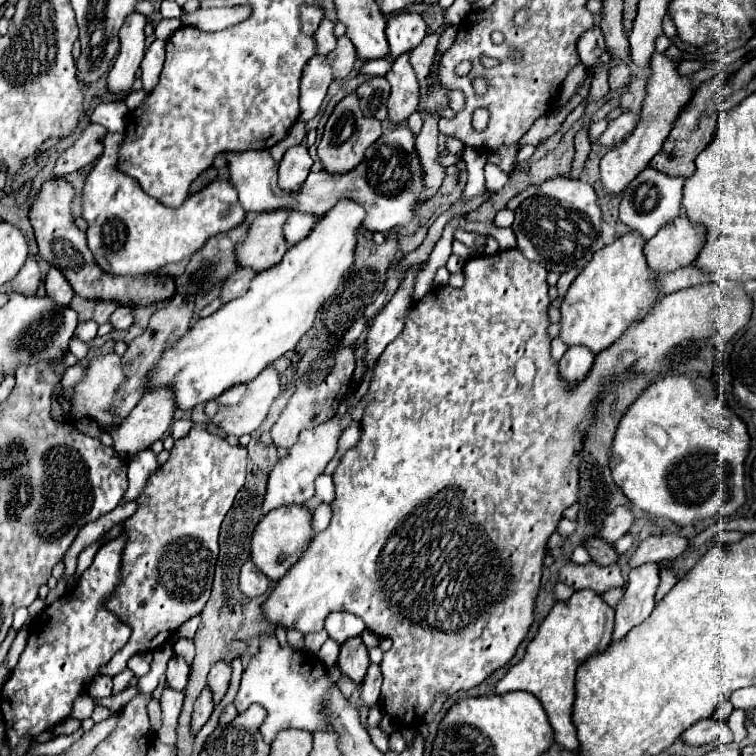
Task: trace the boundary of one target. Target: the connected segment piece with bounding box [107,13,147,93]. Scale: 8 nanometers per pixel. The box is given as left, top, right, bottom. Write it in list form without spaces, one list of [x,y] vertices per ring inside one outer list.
[[[131,13],[119,31],[121,51],[107,75],[107,85],[109,91],[113,93],[131,91],[131,85],[135,81],[135,71],[139,69],[139,63],[145,55],[145,33],[143,33],[145,23],[147,23],[145,15]]]

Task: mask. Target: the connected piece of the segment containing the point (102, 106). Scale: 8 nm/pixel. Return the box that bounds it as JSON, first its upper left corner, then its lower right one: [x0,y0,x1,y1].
[91,101,127,133]

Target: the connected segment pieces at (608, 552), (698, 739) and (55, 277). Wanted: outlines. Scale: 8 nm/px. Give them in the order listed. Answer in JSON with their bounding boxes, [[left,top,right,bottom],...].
[[583,537,619,565],[681,717,731,745],[45,267,75,305]]

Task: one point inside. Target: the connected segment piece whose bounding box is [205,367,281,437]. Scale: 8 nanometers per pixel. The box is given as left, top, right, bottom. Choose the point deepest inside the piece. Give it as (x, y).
(241, 410)

